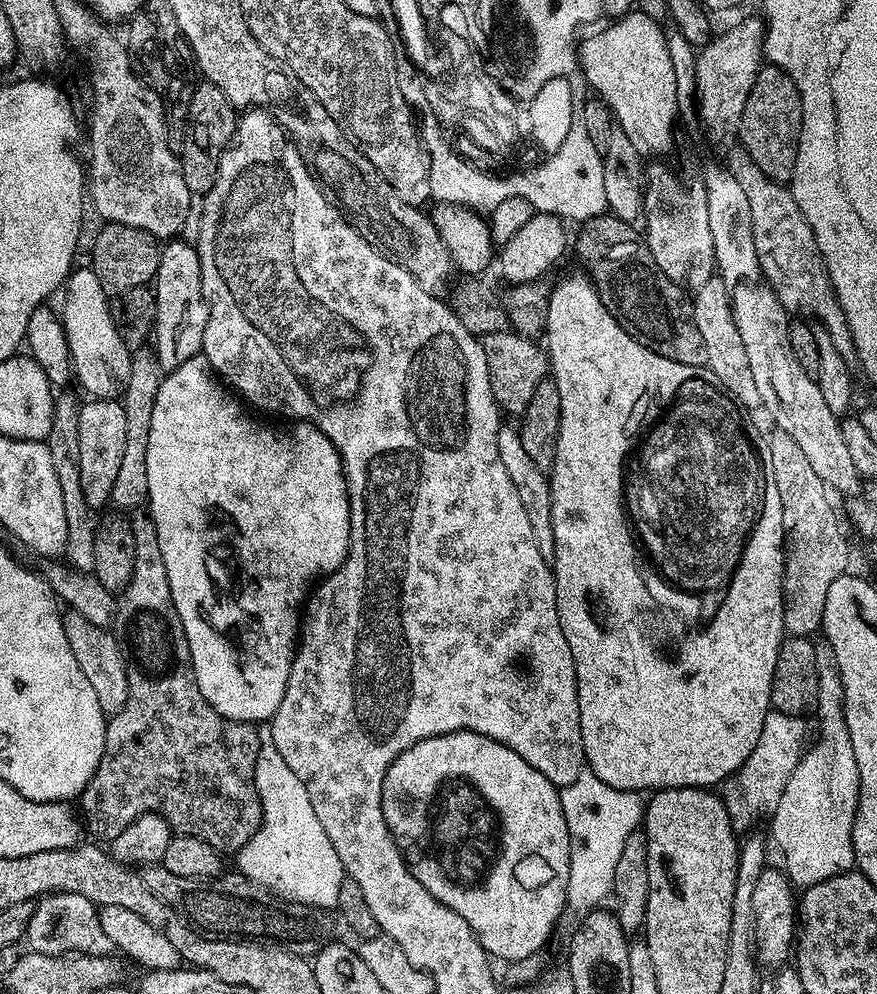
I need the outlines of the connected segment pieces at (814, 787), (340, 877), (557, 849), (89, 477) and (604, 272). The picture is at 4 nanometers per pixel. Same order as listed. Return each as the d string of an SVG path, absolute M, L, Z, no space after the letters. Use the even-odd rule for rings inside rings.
M826 642L821 643L816 649L816 665L818 666L818 702L814 716L815 719L820 719L820 737L817 738L813 748L811 745L801 755L794 774L790 774L790 782L786 782L786 790L782 790L782 799L778 802L778 810L770 818L772 836L776 839L781 854L784 855L783 871L793 885L799 886L801 889L834 878L843 872L851 872L856 862L856 855L852 849L852 827L860 797L858 762L854 758L850 730L846 730L844 691L840 681L840 672L836 669L832 647Z
M264 722L257 727L260 749L258 762L254 770L254 782L258 790L258 798L262 806L262 822L260 829L242 846L238 853L240 875L248 877L253 884L267 888L269 892L281 900L307 900L309 903L328 904L335 909L338 902L338 890L346 879L342 862L338 858L338 850L334 850L334 842L326 838L326 830L322 830L322 822L318 822L318 814L314 814L314 806L310 806L310 794L298 774L290 770L290 766L282 759L282 754L274 746L271 723Z
M451 732L426 738L414 746L410 746L410 750L398 754L398 758L386 770L386 778L382 782L384 821L390 834L395 838L396 845L403 852L405 860L412 857L412 852L436 852L436 844L432 844L432 840L436 840L436 836L432 836L432 820L436 820L436 816L432 816L432 808L440 808L440 804L444 804L444 800L464 800L464 796L488 796L488 800L492 800L492 804L496 804L496 808L500 808L500 816L504 816L504 856L500 856L500 868L496 868L496 872L492 872L492 880L488 880L488 884L484 884L484 888L476 888L476 892L460 892L460 888L456 888L456 884L452 884L452 880L456 880L456 876L444 876L444 860L436 860L436 856L424 856L424 860L416 860L416 869L412 871L414 878L418 878L418 882L422 882L422 886L426 886L426 890L430 890L430 894L434 894L434 898L438 898L438 902L450 906L450 910L454 910L458 914L462 914L462 918L466 918L470 930L474 930L478 942L484 947L489 957L495 958L497 961L499 961L498 959L504 960L503 962L531 960L537 955L536 951L551 938L552 931L555 930L556 923L560 920L560 915L566 912L567 879L570 878L570 834L566 830L566 818L562 814L559 791L556 785L548 781L542 774L538 774L538 770L534 770L534 766L530 766L530 762L526 762L521 756L514 754L514 750L510 750L506 745L486 738L477 732ZM456 776L468 776L468 780L464 780L464 784L460 784L460 780L456 780Z
M116 398L85 399L78 414L78 466L82 474L82 495L89 509L97 510L111 501L125 443L126 412L121 401Z
M603 214L583 221L579 225L580 237L576 240L576 252L580 255L580 264L593 288L600 295L602 306L606 306L608 313L642 346L646 346L654 354L662 358L670 358L686 366L705 367L708 364L706 342L702 342L702 334L698 334L698 326L692 321L692 300L685 289L670 282L662 270L654 262L647 243L632 229L633 225L613 214Z

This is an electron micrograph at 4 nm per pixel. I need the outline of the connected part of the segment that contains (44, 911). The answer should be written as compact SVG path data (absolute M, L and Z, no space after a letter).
M53 892L36 905L26 933L27 947L33 952L63 956L65 952L85 952L91 956L106 956L113 945L100 925L97 905L77 892Z

